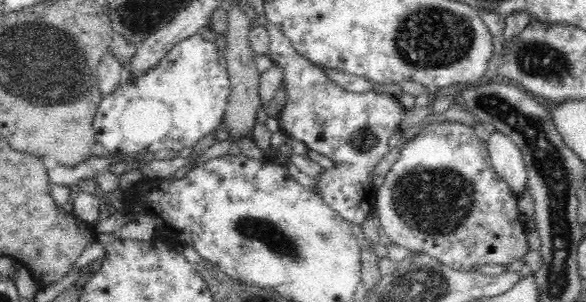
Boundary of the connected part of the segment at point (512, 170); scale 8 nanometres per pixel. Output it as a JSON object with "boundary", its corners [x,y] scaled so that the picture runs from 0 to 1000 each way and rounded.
{"boundary":[[[845,434],[831,467],[840,553],[875,629],[891,639],[899,623],[899,560],[882,474],[865,444]]]}

